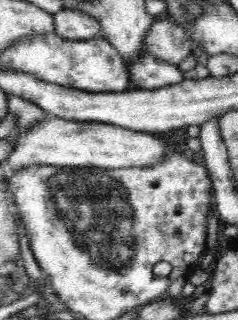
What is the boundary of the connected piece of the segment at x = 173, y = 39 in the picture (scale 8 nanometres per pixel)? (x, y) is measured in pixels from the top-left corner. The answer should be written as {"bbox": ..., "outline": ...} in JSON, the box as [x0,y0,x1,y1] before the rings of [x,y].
{"bbox":[143,16,192,66],"outline":[[[168,16],[155,17],[143,41],[144,51],[171,65],[178,66],[192,53],[192,40]]]}

